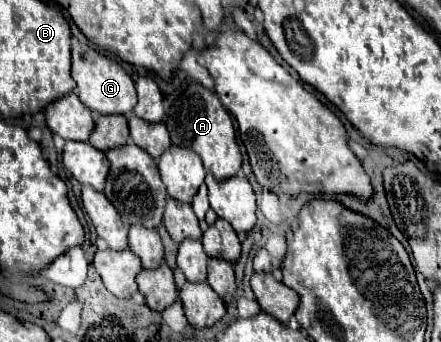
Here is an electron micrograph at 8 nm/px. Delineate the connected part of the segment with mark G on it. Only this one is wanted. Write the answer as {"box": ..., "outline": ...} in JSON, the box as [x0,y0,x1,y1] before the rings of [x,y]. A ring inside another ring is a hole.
{"box":[71,42,137,114],"outline":[[[77,42],[73,46],[71,76],[77,84],[77,88],[75,88],[77,96],[89,110],[93,110],[97,114],[131,114],[133,112],[133,108],[137,104],[135,82],[115,60],[99,54],[95,48],[81,44],[81,42]]]}

